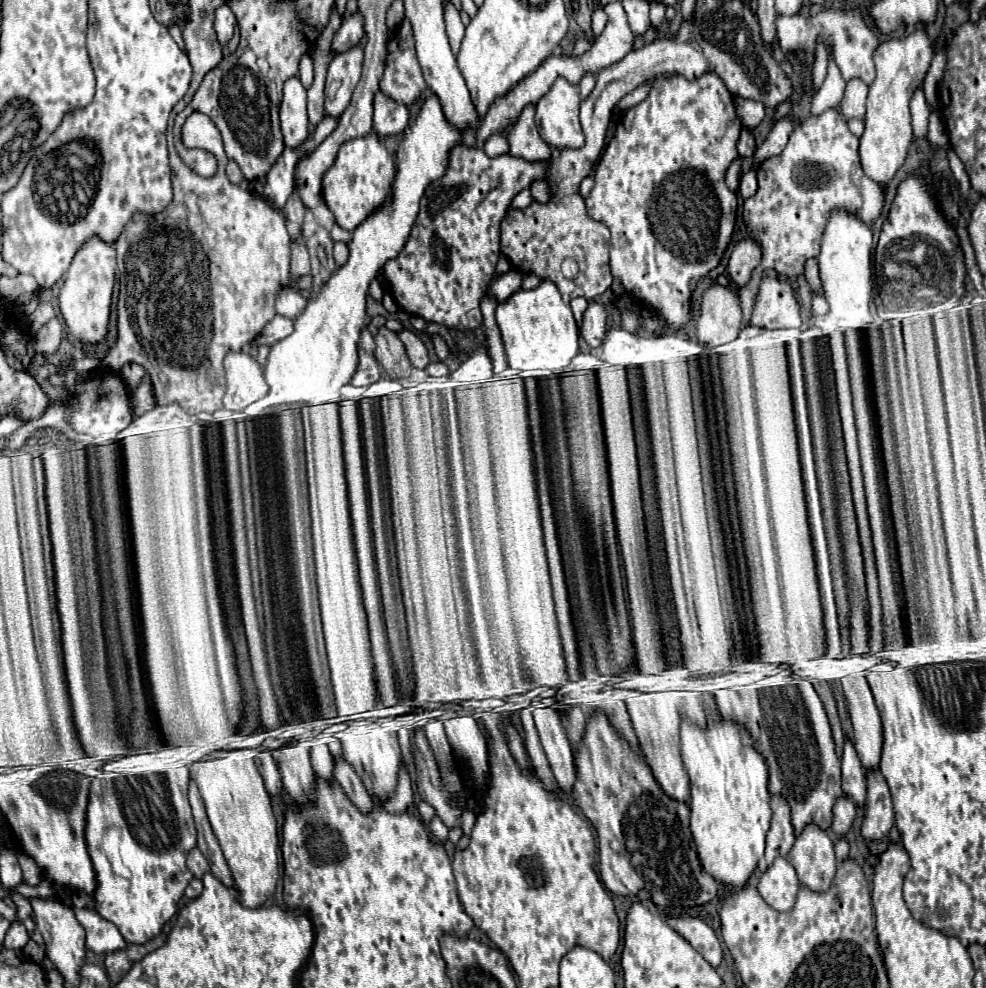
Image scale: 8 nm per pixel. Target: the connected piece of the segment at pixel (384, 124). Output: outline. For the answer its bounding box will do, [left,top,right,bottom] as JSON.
[374,92,408,138]

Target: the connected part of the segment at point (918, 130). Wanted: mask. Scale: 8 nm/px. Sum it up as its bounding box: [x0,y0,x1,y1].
[910,88,932,138]

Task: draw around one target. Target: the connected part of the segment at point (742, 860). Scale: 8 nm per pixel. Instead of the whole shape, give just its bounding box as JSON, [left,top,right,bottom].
[680,720,770,888]

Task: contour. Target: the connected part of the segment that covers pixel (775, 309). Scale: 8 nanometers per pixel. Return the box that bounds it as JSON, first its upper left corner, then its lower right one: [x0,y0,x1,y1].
[750,276,800,328]

